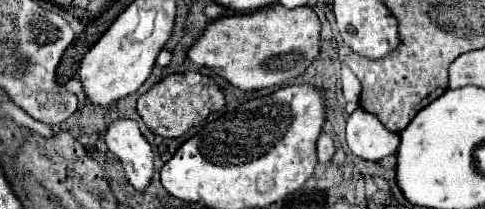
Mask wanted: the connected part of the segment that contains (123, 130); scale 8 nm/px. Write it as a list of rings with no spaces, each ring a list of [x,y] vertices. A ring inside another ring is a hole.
[[[117,118],[109,124],[107,132],[105,132],[105,144],[107,148],[121,160],[127,180],[137,188],[137,190],[145,190],[151,174],[153,174],[153,152],[149,142],[143,138],[143,134],[139,132],[139,124],[135,120],[125,120],[125,118]]]

